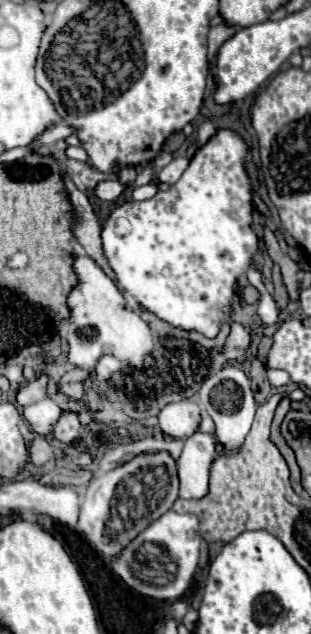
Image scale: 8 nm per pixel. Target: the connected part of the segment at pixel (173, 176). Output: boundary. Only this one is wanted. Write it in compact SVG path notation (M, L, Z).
M176 157L176 159L172 159L172 163L168 163L164 169L158 171L158 179L162 183L168 183L168 185L176 183L182 177L182 173L186 171L186 167L188 167L188 159L186 157Z

